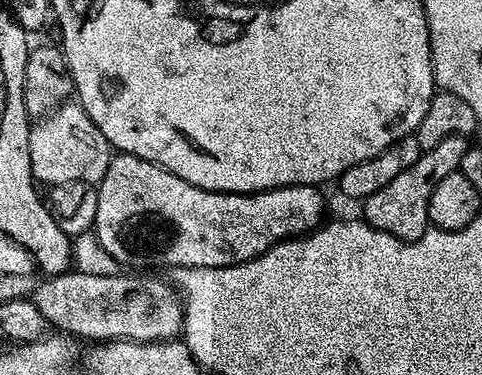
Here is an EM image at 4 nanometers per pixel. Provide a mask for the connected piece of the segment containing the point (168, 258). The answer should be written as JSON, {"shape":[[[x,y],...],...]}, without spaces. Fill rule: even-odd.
{"shape":[[[120,153],[110,158],[107,173],[103,173],[95,190],[97,204],[92,232],[103,249],[125,269],[233,267],[236,263],[250,263],[277,243],[316,231],[326,218],[322,188],[312,183],[255,191],[252,195],[232,195],[229,191],[199,189],[151,161]]]}

